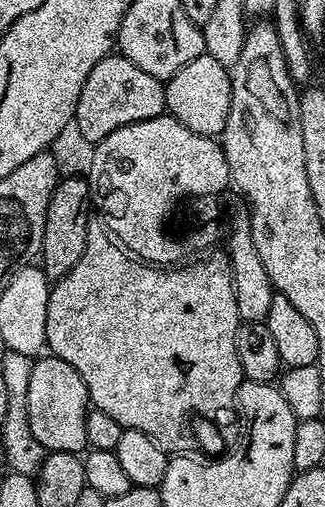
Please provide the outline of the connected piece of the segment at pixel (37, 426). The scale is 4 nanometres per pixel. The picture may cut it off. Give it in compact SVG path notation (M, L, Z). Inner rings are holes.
M54 356L43 357L34 359L30 373L28 393L30 431L47 452L79 454L88 449L85 420L89 399L85 380L81 380L73 364L65 364L65 360Z

